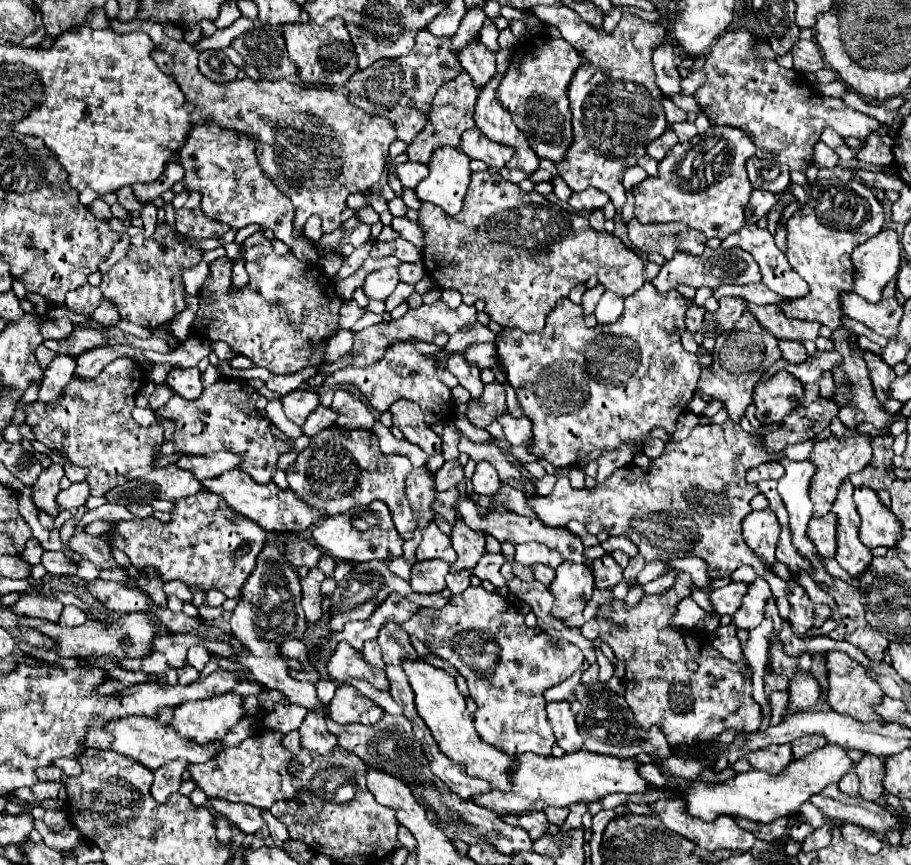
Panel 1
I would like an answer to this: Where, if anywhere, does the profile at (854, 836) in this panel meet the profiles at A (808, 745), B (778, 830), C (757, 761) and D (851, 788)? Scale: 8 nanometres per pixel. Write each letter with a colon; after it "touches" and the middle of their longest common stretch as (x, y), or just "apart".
A: apart
B: apart
C: apart
D: apart

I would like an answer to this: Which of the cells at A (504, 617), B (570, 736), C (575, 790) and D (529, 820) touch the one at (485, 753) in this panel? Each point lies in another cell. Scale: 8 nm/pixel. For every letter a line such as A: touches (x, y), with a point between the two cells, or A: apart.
A: touches (487, 742)
B: apart
C: touches (510, 776)
D: apart

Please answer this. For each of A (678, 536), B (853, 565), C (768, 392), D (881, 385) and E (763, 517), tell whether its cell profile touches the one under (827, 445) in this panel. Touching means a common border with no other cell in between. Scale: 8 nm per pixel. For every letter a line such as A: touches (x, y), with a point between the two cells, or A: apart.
A: touches (810, 451)
B: touches (837, 494)
C: apart
D: apart
E: apart

